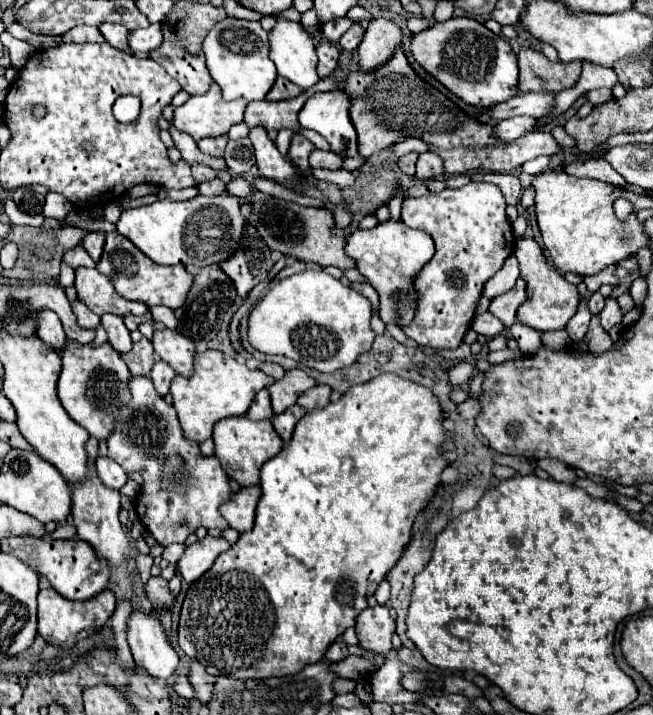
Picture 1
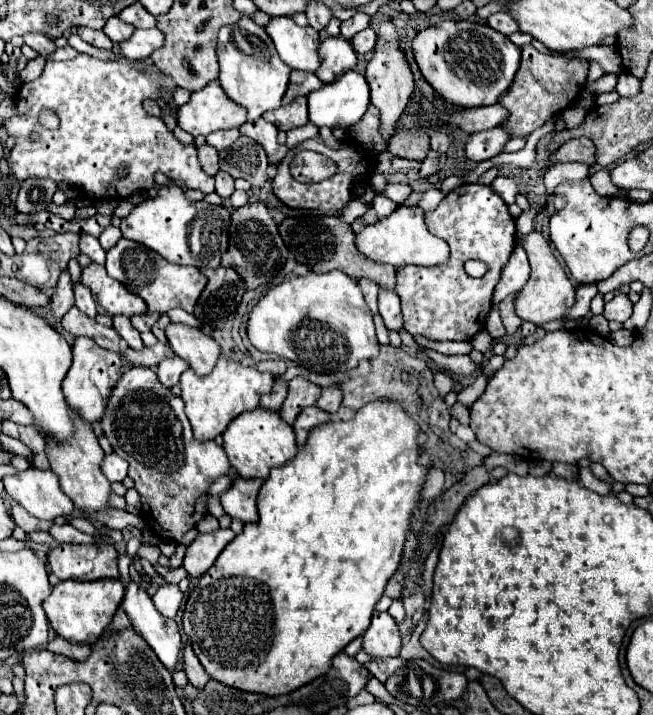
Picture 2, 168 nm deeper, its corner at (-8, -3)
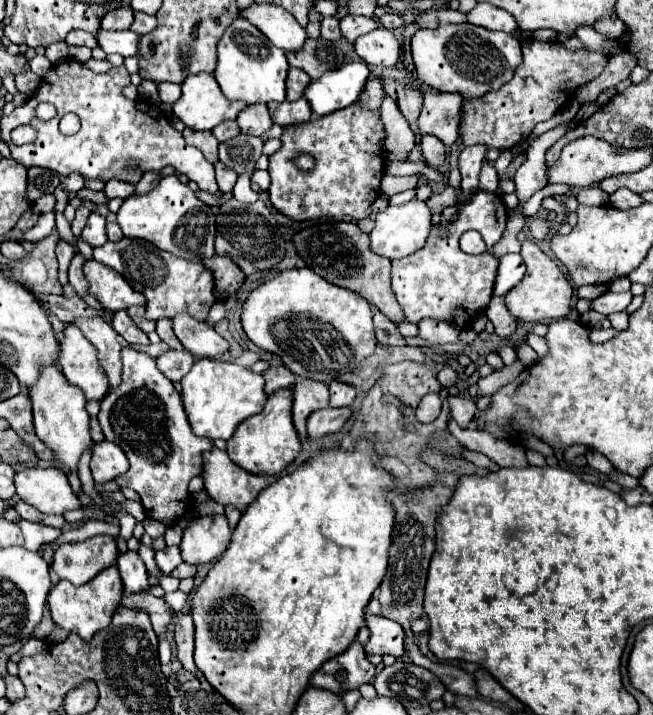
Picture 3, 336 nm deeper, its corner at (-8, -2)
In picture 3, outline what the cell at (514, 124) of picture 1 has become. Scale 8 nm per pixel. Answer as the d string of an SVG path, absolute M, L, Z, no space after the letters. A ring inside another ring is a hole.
M472 145L472 147L464 147L464 151L460 153L458 167L462 173L462 191L478 189L478 175L486 151L488 151L486 145Z

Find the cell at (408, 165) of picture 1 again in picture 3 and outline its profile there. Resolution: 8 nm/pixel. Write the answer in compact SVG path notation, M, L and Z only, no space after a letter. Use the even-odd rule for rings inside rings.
M390 77L382 79L382 87L388 95L392 95L392 99L396 99L402 115L410 123L410 129L414 131L416 137L420 137L418 117L420 117L420 111L422 111L422 93L418 89L404 87L400 81L394 81Z

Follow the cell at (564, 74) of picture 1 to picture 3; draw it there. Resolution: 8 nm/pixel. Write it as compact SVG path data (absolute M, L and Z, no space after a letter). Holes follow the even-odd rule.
M530 39L522 41L522 57L524 59L516 67L514 77L504 87L466 103L460 131L464 145L484 143L488 147L512 149L530 135L534 125L548 121L554 113L562 111L572 99L572 91L600 75L608 63L608 57L600 53L590 53L584 49L568 51L556 41L540 43Z

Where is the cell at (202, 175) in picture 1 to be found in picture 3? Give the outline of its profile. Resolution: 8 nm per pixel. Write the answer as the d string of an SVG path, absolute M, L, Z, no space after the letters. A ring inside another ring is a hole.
M184 129L184 139L198 147L204 157L210 161L210 163L216 163L218 161L218 141L212 137L210 131L192 131L192 129Z

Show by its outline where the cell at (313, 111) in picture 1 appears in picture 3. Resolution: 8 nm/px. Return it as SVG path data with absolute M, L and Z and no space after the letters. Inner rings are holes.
M346 63L344 67L322 75L306 87L304 97L318 117L350 107L358 101L370 71L364 63Z

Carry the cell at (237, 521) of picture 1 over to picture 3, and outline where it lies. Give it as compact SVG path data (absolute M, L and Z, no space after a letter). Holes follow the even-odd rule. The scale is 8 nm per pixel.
M212 449L204 457L204 485L208 495L222 505L234 505L240 513L258 497L268 485L266 477L252 475L230 461L226 451Z

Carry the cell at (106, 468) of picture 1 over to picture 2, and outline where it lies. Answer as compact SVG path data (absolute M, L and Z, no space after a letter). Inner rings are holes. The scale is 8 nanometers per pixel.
M116 452L106 454L104 464L100 464L100 468L110 482L122 482L128 474L128 462L124 458L120 458Z

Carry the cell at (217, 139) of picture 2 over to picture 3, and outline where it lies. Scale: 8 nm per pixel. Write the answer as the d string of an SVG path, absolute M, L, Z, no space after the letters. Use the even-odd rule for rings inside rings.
M222 121L220 125L216 125L216 127L212 129L212 135L214 135L220 143L224 143L226 139L236 137L238 133L240 133L240 129L238 129L238 123L236 123L236 121Z

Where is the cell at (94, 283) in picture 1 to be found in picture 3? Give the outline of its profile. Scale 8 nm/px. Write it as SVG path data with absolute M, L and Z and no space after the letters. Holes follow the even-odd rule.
M94 259L84 263L84 275L90 283L90 295L94 295L110 313L132 305L146 305L146 299L136 293L116 271L96 263Z

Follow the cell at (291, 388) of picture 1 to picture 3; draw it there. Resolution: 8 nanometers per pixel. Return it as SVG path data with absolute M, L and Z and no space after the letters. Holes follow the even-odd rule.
M296 379L294 385L294 403L292 403L292 419L298 435L306 439L306 417L314 409L328 407L328 385L318 383L314 379Z

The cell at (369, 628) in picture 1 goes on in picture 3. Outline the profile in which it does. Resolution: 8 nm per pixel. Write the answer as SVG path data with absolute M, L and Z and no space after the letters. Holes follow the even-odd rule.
M366 615L366 625L370 629L370 639L366 643L366 655L394 655L394 657L402 657L404 653L404 629L402 625L398 625L396 621L390 621L386 617L380 615Z

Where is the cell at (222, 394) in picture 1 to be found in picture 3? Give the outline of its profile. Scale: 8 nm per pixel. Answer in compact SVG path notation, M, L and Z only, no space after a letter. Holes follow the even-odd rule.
M198 359L182 377L182 401L194 435L214 439L230 439L238 423L260 413L266 405L264 377L232 361Z

